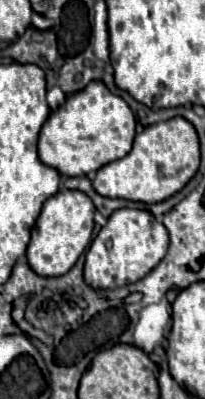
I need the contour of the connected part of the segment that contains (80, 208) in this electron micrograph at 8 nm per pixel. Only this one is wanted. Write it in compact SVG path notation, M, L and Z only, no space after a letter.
M61 188L55 196L51 196L43 204L43 210L31 230L31 242L27 246L27 262L31 270L43 278L67 274L77 262L77 258L85 252L87 244L91 242L93 212L95 212L93 202L89 200L87 194L79 190Z

